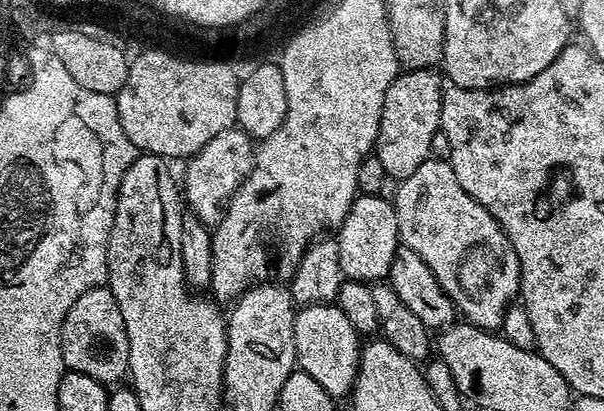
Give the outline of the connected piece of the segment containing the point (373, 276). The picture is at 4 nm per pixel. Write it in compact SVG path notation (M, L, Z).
M361 194L354 198L349 214L335 234L341 273L346 279L370 284L388 279L391 260L399 245L397 213L392 201L381 194Z

